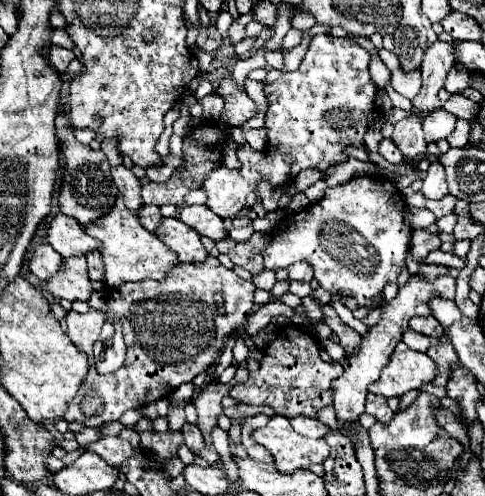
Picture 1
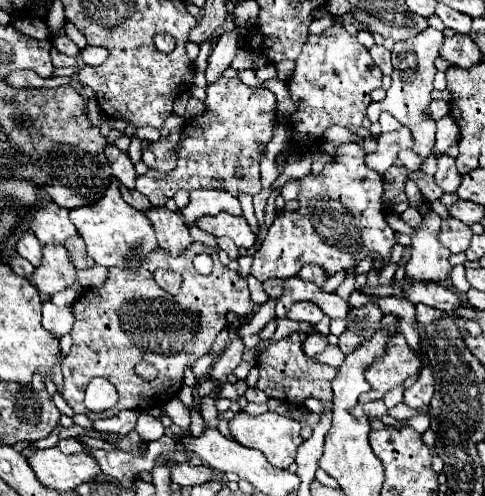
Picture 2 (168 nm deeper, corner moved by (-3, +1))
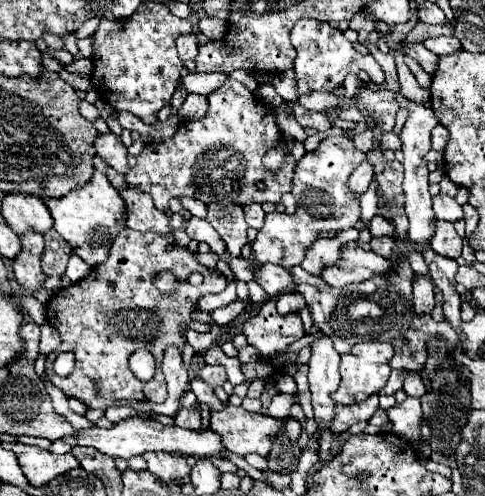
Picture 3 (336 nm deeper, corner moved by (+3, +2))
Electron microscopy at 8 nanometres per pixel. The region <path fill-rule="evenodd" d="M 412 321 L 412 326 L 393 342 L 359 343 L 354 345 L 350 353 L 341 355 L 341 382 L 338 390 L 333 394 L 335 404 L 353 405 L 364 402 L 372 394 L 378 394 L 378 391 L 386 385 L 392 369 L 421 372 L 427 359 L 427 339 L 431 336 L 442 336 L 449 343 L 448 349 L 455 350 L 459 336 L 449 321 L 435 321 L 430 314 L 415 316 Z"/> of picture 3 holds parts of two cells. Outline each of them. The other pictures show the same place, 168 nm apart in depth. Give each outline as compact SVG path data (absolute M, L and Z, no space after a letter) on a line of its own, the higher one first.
M430 314L415 316L412 321L412 326L392 342L394 356L390 358L390 367L421 372L427 359L427 339L431 336L442 336L449 343L448 349L455 350L459 336L449 321L435 321Z
M369 341L354 345L350 353L341 355L341 382L338 390L333 394L335 404L353 405L364 402L368 396L378 394L390 377L392 367L390 358L394 356L392 342Z

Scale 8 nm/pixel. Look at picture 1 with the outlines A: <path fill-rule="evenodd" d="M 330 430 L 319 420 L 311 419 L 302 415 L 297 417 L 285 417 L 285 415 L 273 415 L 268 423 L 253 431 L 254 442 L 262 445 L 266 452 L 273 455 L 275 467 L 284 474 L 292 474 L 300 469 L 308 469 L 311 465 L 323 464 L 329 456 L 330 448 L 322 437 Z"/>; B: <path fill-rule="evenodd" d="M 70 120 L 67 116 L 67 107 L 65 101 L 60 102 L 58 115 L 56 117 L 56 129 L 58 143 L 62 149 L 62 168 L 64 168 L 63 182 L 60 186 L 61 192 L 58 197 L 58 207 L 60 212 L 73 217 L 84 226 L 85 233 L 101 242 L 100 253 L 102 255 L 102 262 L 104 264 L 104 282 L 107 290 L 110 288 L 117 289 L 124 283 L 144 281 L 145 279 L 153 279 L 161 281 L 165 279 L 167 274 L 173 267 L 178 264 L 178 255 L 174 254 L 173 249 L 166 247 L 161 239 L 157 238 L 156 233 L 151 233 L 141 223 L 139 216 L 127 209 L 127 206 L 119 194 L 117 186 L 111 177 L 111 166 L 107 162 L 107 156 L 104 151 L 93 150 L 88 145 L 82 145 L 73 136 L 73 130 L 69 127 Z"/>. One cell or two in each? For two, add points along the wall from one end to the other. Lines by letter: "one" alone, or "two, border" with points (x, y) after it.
A: two, border (291, 418), (290, 424), (298, 432), (305, 436), (321, 438)
B: two, border (118, 193), (112, 207), (103, 216), (95, 222), (84, 226)

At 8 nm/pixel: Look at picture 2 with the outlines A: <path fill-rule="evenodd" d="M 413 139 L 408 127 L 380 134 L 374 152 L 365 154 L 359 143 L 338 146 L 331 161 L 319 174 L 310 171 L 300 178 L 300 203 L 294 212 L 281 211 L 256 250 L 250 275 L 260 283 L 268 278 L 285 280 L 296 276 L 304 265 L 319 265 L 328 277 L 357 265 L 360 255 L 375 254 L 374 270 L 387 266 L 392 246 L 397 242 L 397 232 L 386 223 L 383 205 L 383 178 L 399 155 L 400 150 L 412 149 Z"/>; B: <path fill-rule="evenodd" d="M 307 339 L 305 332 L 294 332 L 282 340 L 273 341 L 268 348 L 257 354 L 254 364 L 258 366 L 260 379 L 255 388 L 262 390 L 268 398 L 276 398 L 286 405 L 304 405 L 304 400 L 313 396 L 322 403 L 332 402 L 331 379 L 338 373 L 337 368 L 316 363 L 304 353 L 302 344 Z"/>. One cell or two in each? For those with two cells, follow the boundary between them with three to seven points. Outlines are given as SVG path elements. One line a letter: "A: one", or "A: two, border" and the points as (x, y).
A: two, border (365, 154), (365, 165), (381, 175)
B: one

